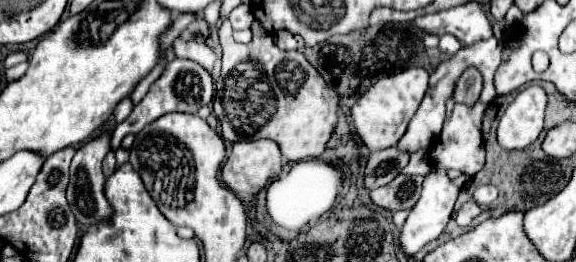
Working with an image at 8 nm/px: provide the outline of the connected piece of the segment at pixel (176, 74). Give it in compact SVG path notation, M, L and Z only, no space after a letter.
M175 59L167 65L165 73L151 85L149 93L141 99L141 103L137 103L133 107L131 115L115 127L113 137L111 137L111 147L117 149L125 135L139 133L145 125L159 119L161 115L167 115L167 113L197 113L203 105L209 105L211 99L213 99L213 79L211 79L211 75L201 65L197 65L195 61Z

